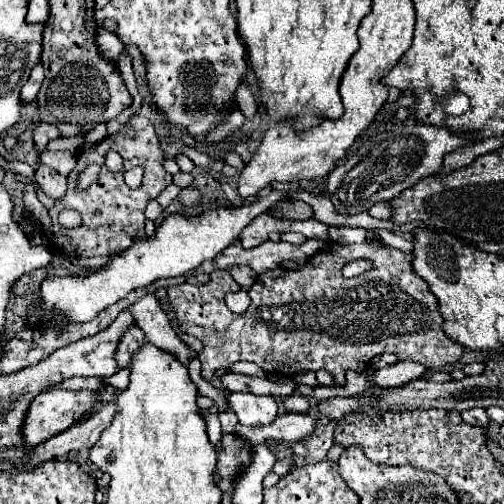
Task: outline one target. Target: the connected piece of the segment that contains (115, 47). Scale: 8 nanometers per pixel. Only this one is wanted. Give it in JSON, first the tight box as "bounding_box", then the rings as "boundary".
{"bounding_box":[96,28,126,64],"boundary":[[[100,28],[96,32],[96,44],[98,44],[100,56],[104,56],[104,60],[108,60],[112,64],[118,64],[120,56],[126,52],[126,48],[118,40],[118,36],[112,34],[112,32],[108,32],[108,30],[104,30],[104,28]]]}

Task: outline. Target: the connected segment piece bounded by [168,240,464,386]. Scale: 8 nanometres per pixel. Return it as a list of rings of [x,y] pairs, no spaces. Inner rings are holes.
[[[374,240],[372,244],[332,244],[330,250],[318,252],[316,256],[308,258],[302,268],[274,268],[260,274],[252,288],[248,288],[252,304],[244,314],[230,312],[224,302],[226,292],[240,290],[240,284],[228,272],[212,272],[210,282],[204,286],[172,286],[172,290],[168,288],[168,302],[170,310],[176,314],[180,330],[202,342],[198,358],[202,362],[204,380],[210,380],[218,368],[228,368],[234,362],[248,360],[258,364],[266,372],[284,376],[296,376],[298,370],[316,372],[324,368],[332,374],[334,382],[342,386],[346,382],[346,370],[362,372],[368,368],[368,360],[382,352],[392,352],[398,356],[398,360],[412,360],[430,370],[438,370],[460,360],[460,356],[464,354],[464,346],[456,344],[448,338],[448,334],[442,332],[444,318],[438,310],[438,300],[430,292],[426,282],[414,274],[410,262],[412,256],[408,252],[392,248],[380,240]],[[348,258],[370,258],[374,262],[374,268],[346,280],[342,276],[342,266],[350,262]]]

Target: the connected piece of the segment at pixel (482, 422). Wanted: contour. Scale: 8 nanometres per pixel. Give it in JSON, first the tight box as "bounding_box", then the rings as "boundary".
{"bounding_box":[462,408,490,428],"boundary":[[[472,408],[468,412],[462,412],[462,418],[464,418],[464,422],[468,422],[472,426],[480,426],[480,428],[486,428],[488,422],[490,422],[484,408]]]}

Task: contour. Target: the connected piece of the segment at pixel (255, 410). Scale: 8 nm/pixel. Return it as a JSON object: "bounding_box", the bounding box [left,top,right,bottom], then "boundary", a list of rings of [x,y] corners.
{"bounding_box":[228,392,278,426],"boundary":[[[236,392],[228,396],[240,424],[244,426],[268,426],[276,420],[278,404],[272,396],[252,396],[252,392]]]}

